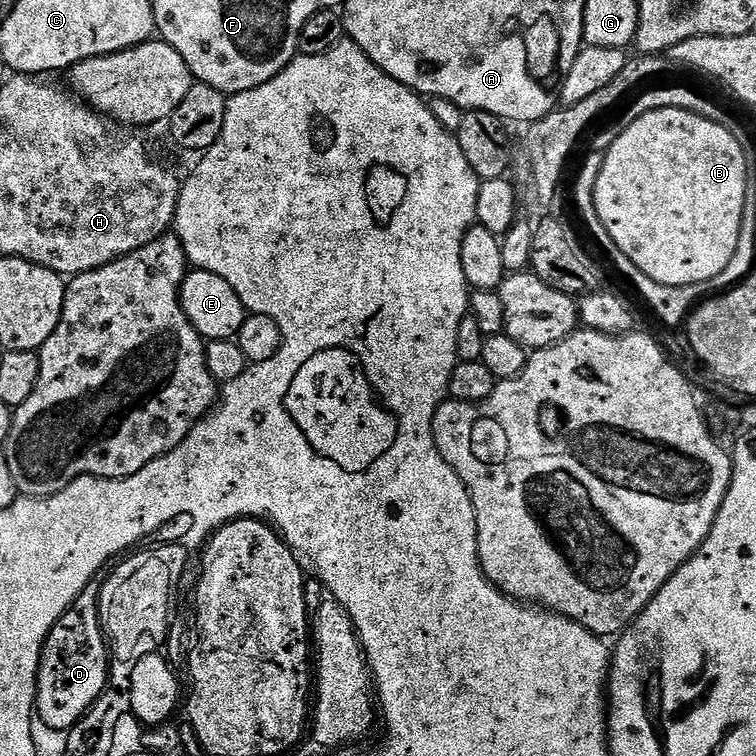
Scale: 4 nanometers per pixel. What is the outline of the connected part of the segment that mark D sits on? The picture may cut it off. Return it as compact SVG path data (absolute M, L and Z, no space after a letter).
M96 572L83 590L86 596L79 595L66 614L51 628L44 643L39 664L42 667L42 682L39 682L38 693L42 716L46 716L50 726L62 728L74 722L100 690L100 674L105 669L100 665L100 637L104 631L96 592L100 592L108 576L109 572Z

